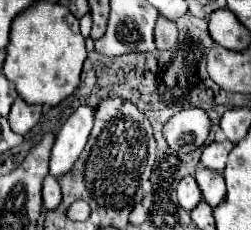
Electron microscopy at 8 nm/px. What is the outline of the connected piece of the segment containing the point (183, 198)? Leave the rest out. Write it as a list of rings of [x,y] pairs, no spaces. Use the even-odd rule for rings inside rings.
[[[190,175],[180,181],[180,185],[178,185],[176,191],[178,191],[178,203],[180,203],[180,207],[186,209],[188,213],[190,213],[190,211],[200,203],[200,199],[202,199],[196,179],[190,177]]]

